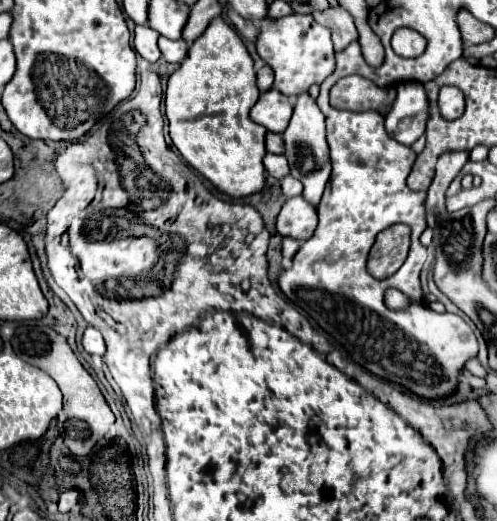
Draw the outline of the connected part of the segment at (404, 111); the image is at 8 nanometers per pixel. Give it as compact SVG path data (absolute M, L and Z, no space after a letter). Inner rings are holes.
M420 82L396 86L396 98L386 114L386 132L400 144L412 146L424 132L430 116L430 102Z

